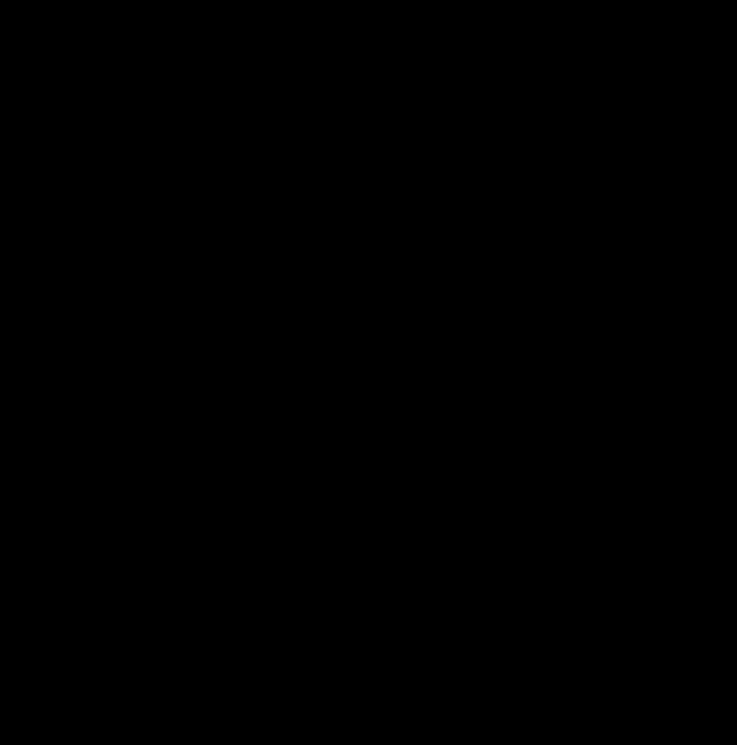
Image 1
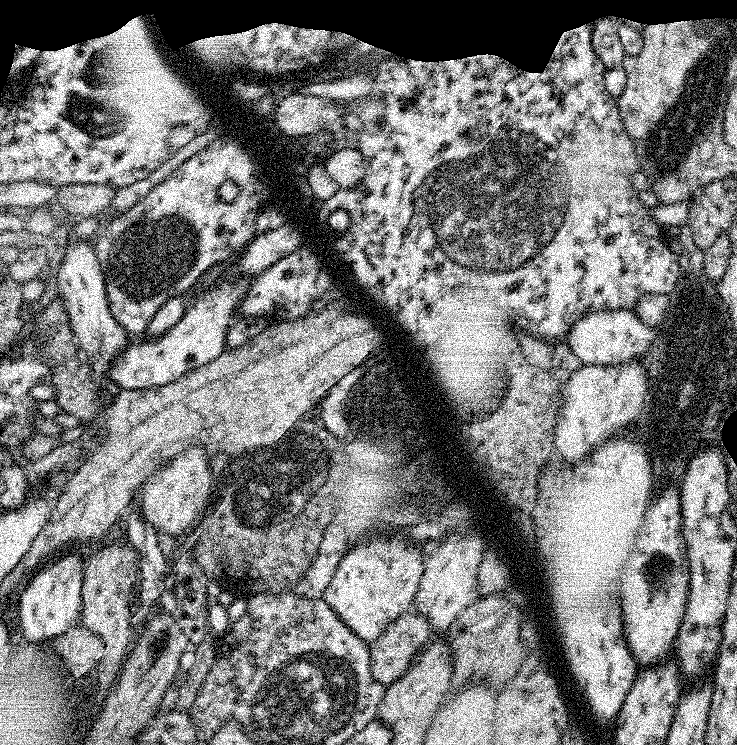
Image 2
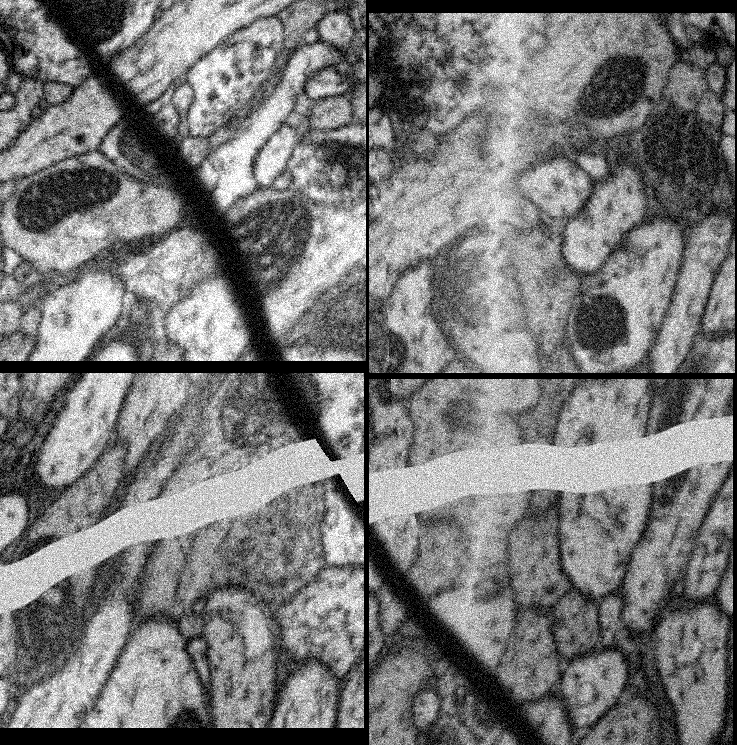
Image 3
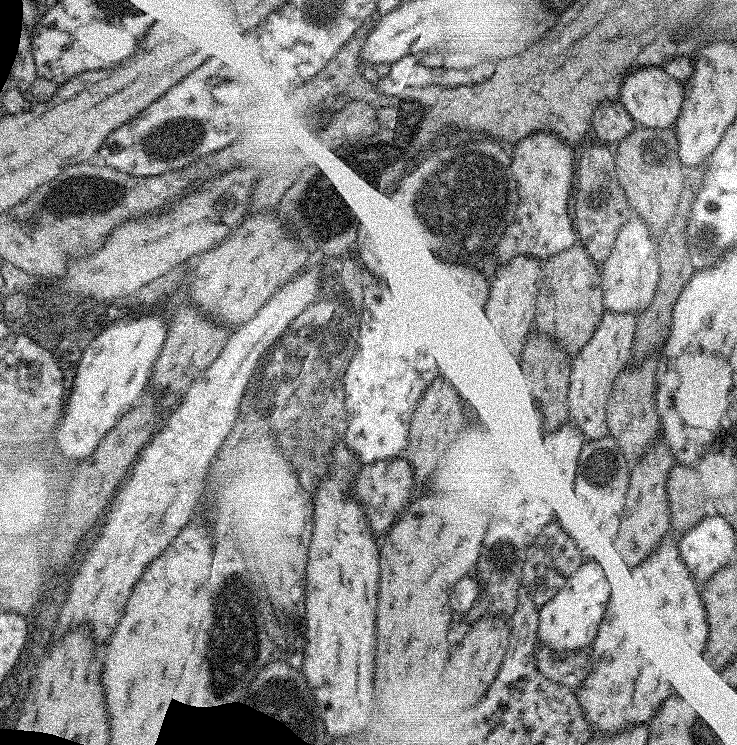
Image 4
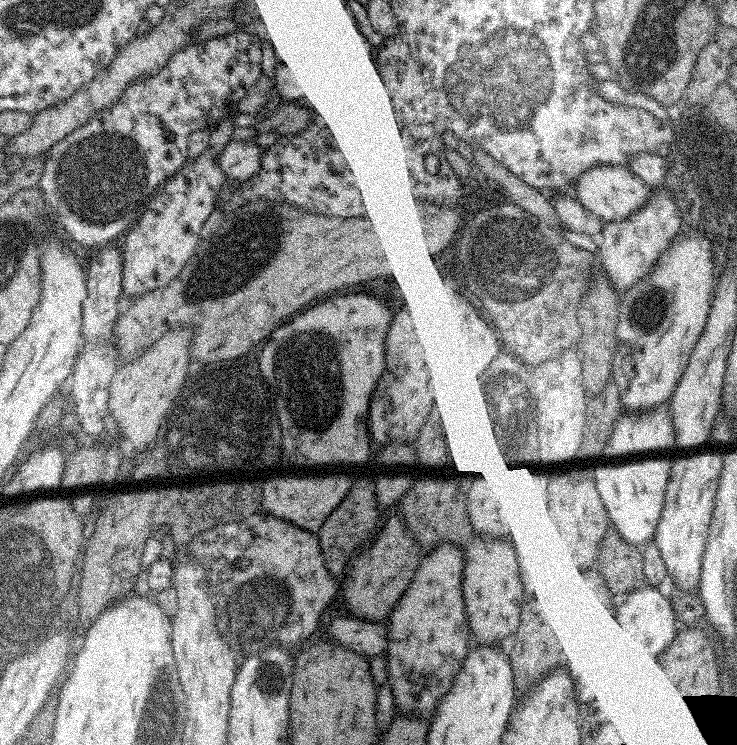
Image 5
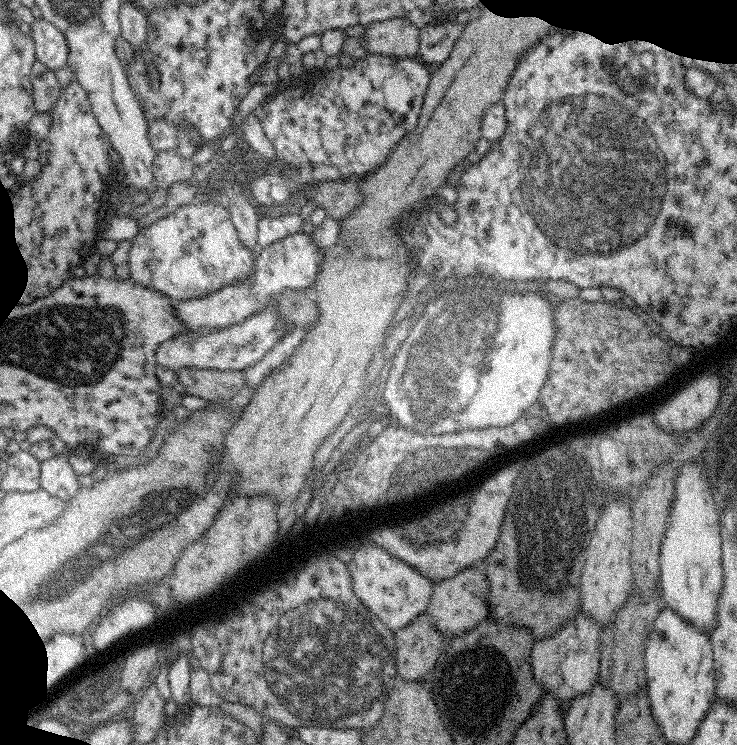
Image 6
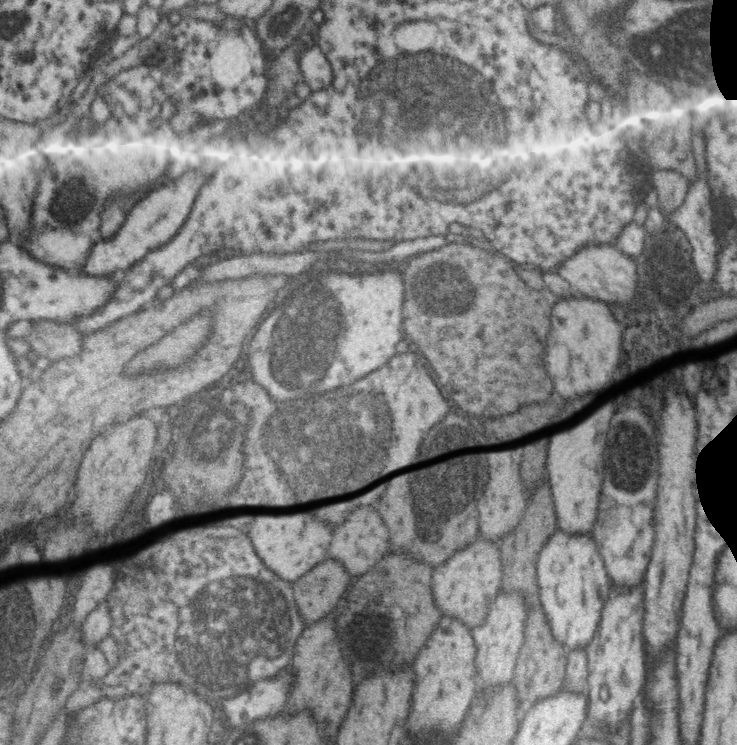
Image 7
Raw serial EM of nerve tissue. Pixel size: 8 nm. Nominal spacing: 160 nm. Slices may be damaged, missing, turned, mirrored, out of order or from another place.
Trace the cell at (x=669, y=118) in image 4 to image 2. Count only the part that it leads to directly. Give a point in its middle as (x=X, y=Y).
(x=613, y=336)

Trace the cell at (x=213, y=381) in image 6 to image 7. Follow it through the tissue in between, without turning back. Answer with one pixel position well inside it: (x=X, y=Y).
(x=53, y=341)

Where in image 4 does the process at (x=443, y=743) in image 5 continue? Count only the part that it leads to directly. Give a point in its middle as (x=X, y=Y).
(x=570, y=622)

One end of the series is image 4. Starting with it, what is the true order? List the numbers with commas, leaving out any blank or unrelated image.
4, 3, 5, 2, 7, 6

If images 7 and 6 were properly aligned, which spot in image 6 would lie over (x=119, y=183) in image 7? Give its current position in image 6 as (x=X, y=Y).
(x=254, y=217)

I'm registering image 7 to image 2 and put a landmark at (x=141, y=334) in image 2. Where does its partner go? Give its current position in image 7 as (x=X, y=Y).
(x=80, y=269)

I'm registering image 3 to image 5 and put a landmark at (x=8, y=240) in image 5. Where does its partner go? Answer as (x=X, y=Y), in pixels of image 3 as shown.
(x=56, y=201)

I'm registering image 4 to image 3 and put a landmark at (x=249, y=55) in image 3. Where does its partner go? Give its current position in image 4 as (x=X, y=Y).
(x=336, y=15)

